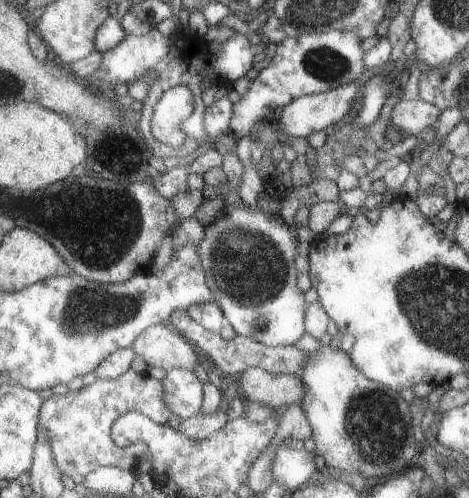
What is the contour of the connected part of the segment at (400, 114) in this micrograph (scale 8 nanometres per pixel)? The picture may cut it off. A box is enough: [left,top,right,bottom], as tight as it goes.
[390,97,442,136]

